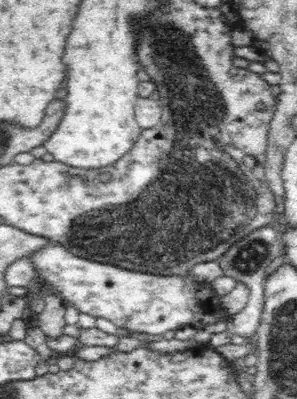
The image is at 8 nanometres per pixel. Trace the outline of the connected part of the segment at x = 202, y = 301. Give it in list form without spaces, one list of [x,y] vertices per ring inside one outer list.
[[[61,244],[44,247],[28,259],[33,262],[42,287],[38,291],[28,289],[24,295],[28,307],[24,309],[20,323],[27,327],[38,325],[36,301],[38,298],[44,299],[48,294],[60,296],[65,305],[72,305],[80,312],[111,321],[124,333],[132,331],[158,336],[185,325],[202,329],[205,325],[230,319],[228,312],[223,311],[216,290],[211,284],[196,280],[191,272],[182,275],[154,275],[132,271],[77,257]]]

